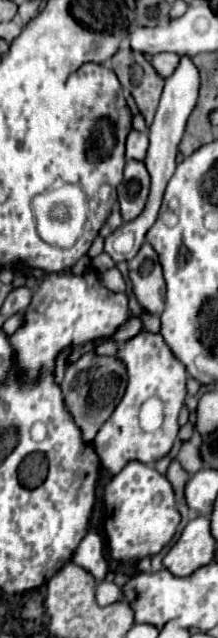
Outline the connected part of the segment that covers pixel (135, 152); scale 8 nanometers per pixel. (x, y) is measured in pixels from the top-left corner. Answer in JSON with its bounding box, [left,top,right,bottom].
[127,131,149,161]

